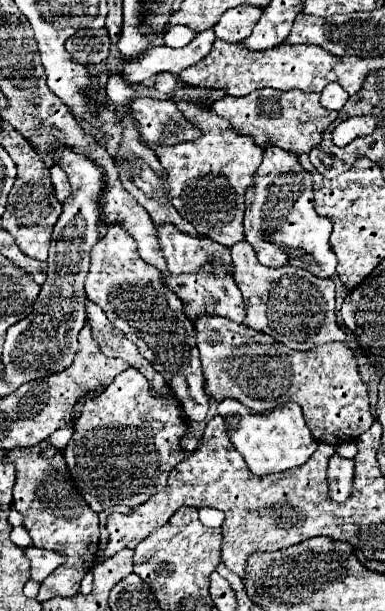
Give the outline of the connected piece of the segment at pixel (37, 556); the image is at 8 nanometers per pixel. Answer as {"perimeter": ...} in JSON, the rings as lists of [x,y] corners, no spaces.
{"perimeter":[[[29,547],[25,549],[25,555],[31,561],[31,579],[35,581],[43,581],[49,573],[55,571],[55,567],[65,563],[65,553],[59,553],[59,551]]]}

